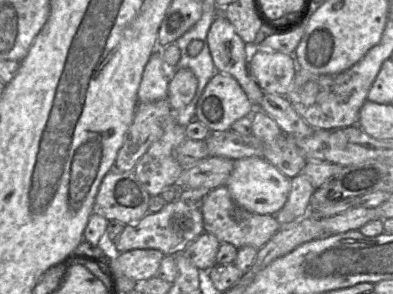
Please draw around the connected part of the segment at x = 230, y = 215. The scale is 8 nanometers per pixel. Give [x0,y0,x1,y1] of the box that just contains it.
[200,186,281,249]

